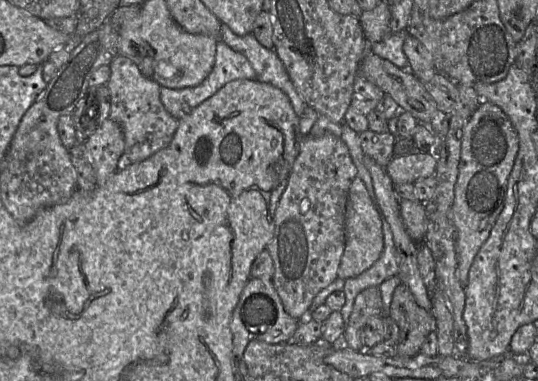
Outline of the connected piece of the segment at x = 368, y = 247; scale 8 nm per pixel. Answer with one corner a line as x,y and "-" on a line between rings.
356,176
353,180
345,211
345,249
337,278
347,280
370,268
380,257
384,248
382,221
364,182

